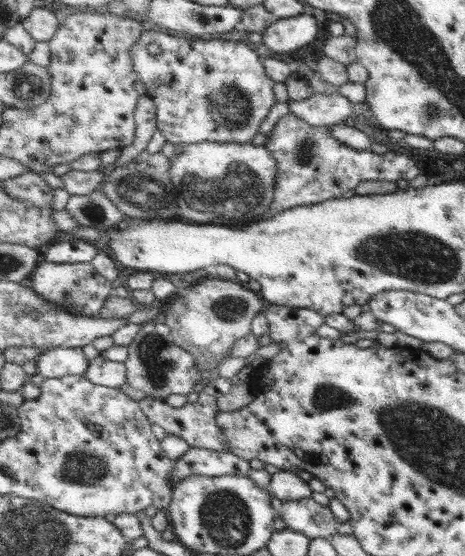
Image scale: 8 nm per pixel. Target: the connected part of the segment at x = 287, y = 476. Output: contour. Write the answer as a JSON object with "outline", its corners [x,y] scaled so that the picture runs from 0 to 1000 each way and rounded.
{"outline":[[[602,845],[585,854],[583,869],[574,876],[598,903],[641,897],[675,896],[682,888],[671,883],[665,865],[656,865],[630,847]]]}

